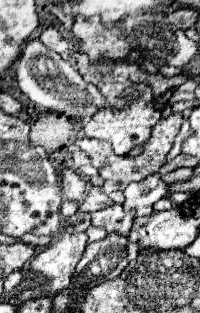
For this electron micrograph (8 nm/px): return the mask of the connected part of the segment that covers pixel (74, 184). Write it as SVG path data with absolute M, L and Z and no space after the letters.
M64 170L62 172L62 190L64 190L64 196L68 200L76 200L80 202L86 194L86 182L82 176L78 176L76 172L72 170Z

